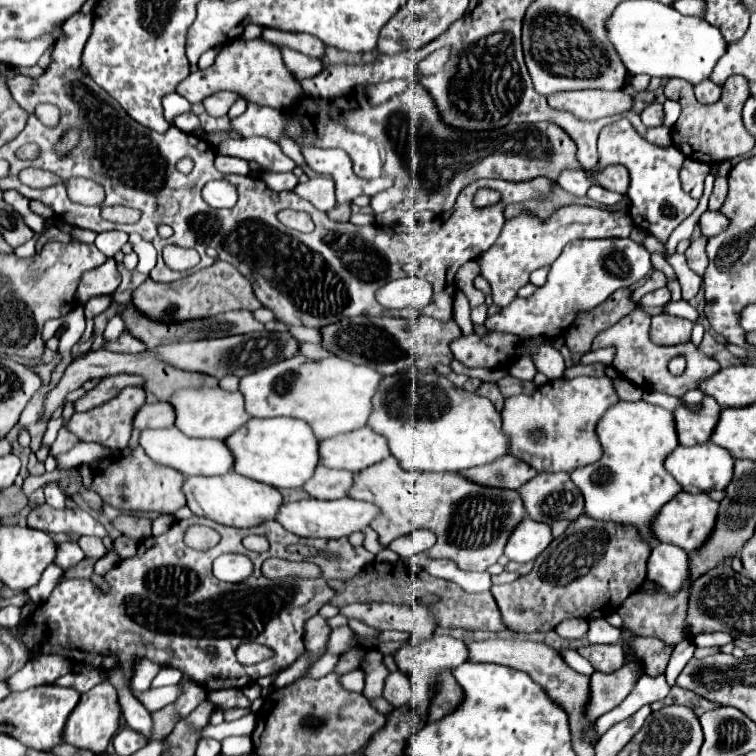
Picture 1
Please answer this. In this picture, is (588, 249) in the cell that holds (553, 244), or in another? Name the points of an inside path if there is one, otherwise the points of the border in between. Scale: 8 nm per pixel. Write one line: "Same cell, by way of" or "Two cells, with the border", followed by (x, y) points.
Two cells, with the border (550, 265), (561, 255), (563, 248), (568, 243), (574, 242), (575, 240), (630, 238)

